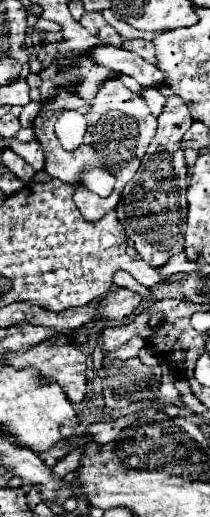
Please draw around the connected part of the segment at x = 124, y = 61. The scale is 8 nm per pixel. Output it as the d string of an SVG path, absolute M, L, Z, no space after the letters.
M97 45L87 53L87 57L97 65L133 77L143 87L157 87L165 81L163 71L159 71L155 65L147 63L143 57L127 49L119 49L113 45Z

